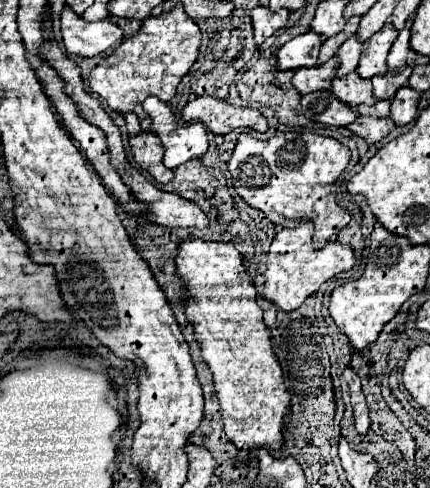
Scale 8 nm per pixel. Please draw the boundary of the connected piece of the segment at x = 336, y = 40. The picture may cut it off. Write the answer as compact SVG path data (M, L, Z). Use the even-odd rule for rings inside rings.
M350 17L350 19L348 19L348 23L346 23L346 27L344 27L344 31L342 31L342 33L332 35L332 37L328 37L328 39L322 43L318 63L328 61L328 59L338 51L338 47L340 47L340 45L350 37L350 35L354 35L354 17Z

